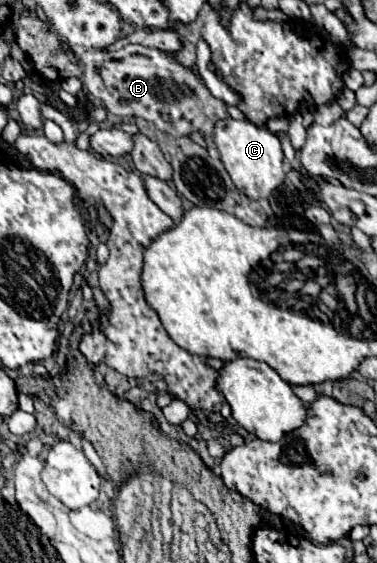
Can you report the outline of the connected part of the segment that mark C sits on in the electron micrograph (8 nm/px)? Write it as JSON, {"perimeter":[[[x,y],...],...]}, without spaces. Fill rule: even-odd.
{"perimeter":[[[221,119],[215,125],[213,131],[213,141],[221,153],[221,161],[231,175],[235,187],[245,193],[251,199],[259,197],[269,197],[273,189],[277,189],[283,183],[283,149],[279,139],[269,133],[267,129],[259,129],[247,119],[237,121],[237,119]]]}

